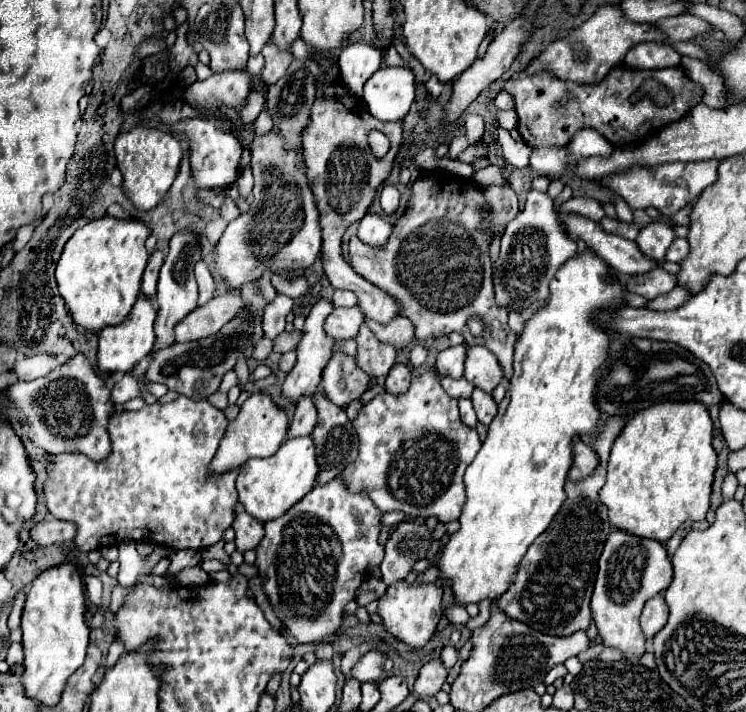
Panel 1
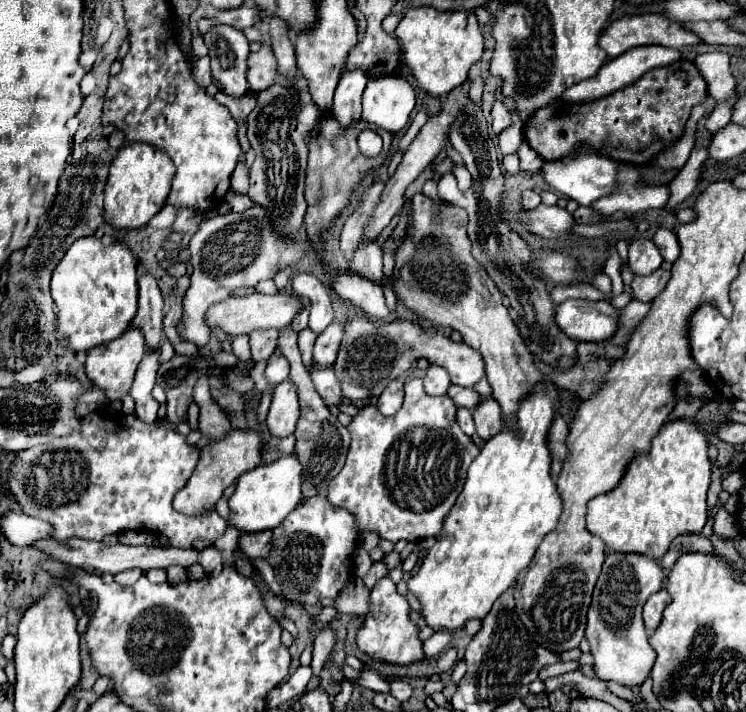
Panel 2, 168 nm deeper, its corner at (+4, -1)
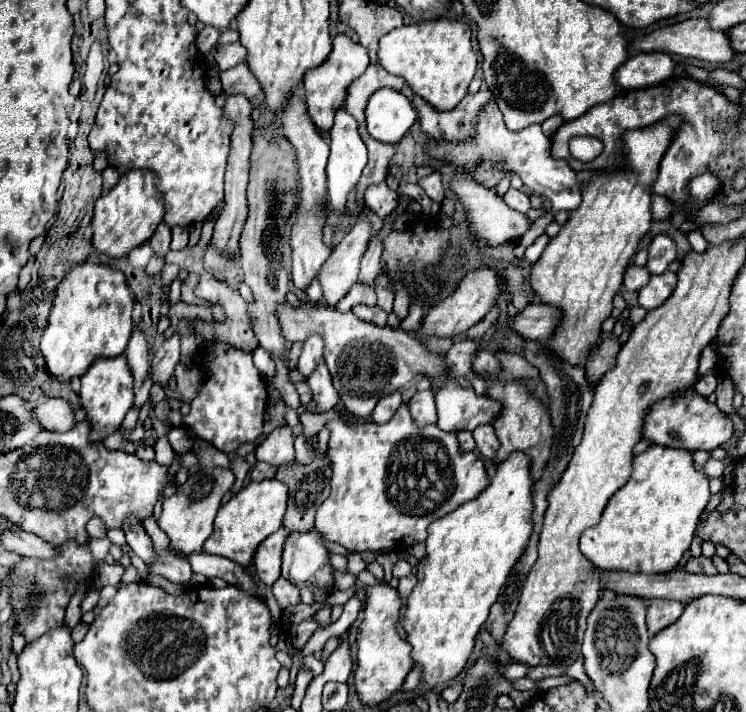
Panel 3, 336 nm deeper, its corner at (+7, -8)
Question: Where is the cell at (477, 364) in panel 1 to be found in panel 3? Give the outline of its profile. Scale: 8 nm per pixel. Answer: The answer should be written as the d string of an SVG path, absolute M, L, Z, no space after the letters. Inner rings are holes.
M283 301L277 305L277 321L281 325L281 333L287 341L303 341L309 333L321 333L325 339L325 363L329 367L329 373L333 377L333 387L337 389L345 409L349 409L357 417L369 417L375 409L377 401L393 393L397 389L403 389L415 375L425 375L427 379L437 379L439 387L445 387L449 381L453 381L459 387L471 387L469 377L449 377L449 363L445 353L433 353L427 349L423 341L407 333L405 329L397 327L379 327L375 323L363 321L355 317L351 311L341 313L335 307L329 305L311 305L301 303L299 307L293 307L291 303Z

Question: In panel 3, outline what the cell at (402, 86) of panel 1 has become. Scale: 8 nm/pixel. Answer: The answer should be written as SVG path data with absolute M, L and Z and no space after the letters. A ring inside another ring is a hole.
M389 87L377 89L369 97L365 115L371 137L385 143L399 143L417 119L411 101L403 93Z

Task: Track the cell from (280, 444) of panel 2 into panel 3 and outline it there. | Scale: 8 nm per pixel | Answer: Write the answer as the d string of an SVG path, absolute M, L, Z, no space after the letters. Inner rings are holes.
M257 461L257 465L255 465L253 471L251 471L251 479L253 479L253 481L263 481L263 479L267 479L267 477L275 477L275 473L277 473L277 467L273 467L273 465L269 465L269 463Z

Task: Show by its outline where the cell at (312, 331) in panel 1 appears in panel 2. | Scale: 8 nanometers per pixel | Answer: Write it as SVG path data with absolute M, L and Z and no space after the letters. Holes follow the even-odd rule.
M284 380L282 384L278 384L278 388L274 392L272 406L270 406L270 412L266 418L270 436L286 438L288 434L294 434L298 418L300 418L300 406L298 406L296 388L292 386L292 382Z

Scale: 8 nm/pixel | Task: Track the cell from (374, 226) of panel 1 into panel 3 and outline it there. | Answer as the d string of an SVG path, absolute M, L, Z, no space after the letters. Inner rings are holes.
M357 281L357 283L347 291L347 295L337 303L337 309L341 309L341 311L351 311L351 307L353 307L353 305L359 305L359 303L363 303L363 305L375 305L375 303L377 303L377 295L375 295L375 289L373 289L371 285Z

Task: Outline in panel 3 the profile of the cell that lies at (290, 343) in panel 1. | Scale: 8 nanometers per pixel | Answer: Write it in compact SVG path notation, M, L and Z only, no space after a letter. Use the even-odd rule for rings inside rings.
M203 273L199 285L195 287L195 295L205 301L221 305L227 313L225 323L201 321L201 333L205 333L207 341L227 343L245 353L253 353L259 347L257 335L253 331L253 323L247 313L249 303L243 301L237 289L231 289L223 281L215 281L213 277Z

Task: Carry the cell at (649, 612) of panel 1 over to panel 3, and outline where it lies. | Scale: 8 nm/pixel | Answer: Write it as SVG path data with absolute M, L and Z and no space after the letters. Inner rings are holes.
M651 599L649 605L647 605L647 627L649 627L649 633L655 635L661 629L665 629L667 625L671 625L673 621L677 621L681 611L683 611L683 603L679 603L679 601Z

